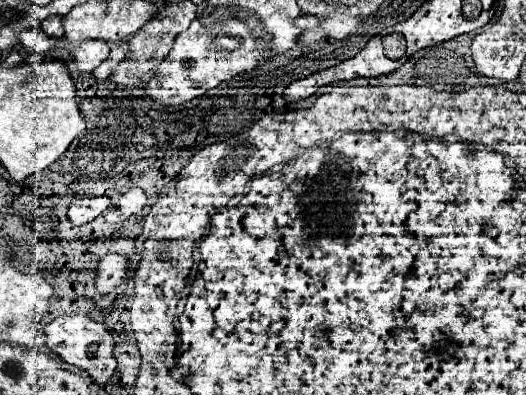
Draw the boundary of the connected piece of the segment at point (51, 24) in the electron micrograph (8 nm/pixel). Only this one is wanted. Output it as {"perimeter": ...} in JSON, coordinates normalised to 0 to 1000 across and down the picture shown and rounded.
{"perimeter":[[[91,43],[84,58],[80,58],[80,73],[91,84],[95,94],[116,96],[122,91],[122,73],[118,73],[118,58],[114,58],[114,43]]]}

